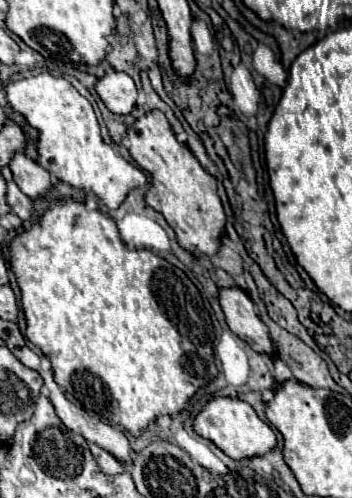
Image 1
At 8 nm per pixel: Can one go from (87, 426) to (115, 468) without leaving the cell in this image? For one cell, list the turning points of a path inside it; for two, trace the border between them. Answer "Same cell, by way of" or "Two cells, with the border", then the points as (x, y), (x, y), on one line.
Two cells, with the border (88, 444), (94, 443), (102, 447), (113, 455), (117, 461), (125, 464), (127, 469)

